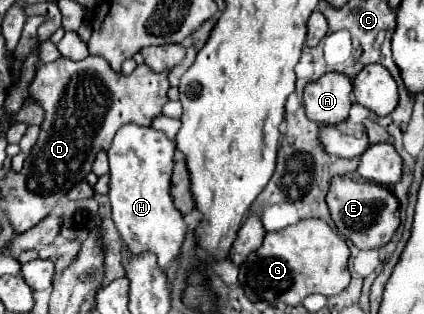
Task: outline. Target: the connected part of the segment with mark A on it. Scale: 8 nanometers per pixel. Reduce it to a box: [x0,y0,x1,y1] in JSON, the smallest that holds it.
[304,72,352,124]

